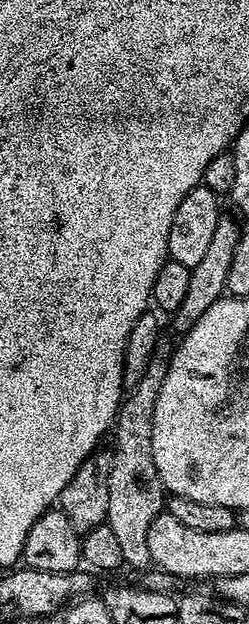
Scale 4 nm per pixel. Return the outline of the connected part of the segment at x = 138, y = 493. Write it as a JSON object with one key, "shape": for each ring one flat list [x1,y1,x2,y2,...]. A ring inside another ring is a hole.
{"shape":[[169,337,155,344,151,364,143,372,139,384,128,391,127,397,117,409,117,420,111,430,111,472,107,484,107,525,115,532,123,551,125,566,134,566,137,572,144,571,151,563,151,552,147,548,147,528,167,506,167,491,161,485,161,477,151,456,151,420,155,416,155,400,159,400,159,388,167,376,169,360,173,357,175,344]]}

